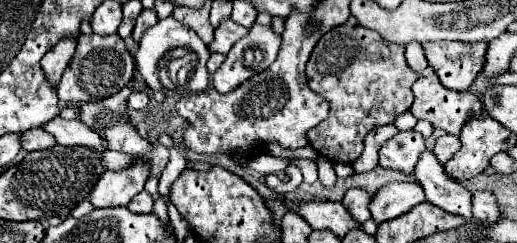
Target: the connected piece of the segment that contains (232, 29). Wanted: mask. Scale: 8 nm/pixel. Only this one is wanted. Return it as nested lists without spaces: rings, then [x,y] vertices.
[[[225,20],[225,22],[221,22],[219,28],[215,30],[215,40],[213,40],[213,44],[209,46],[209,50],[211,50],[211,52],[227,54],[227,52],[233,48],[233,44],[235,44],[237,40],[241,40],[243,36],[247,36],[247,28],[235,24],[233,20]]]

